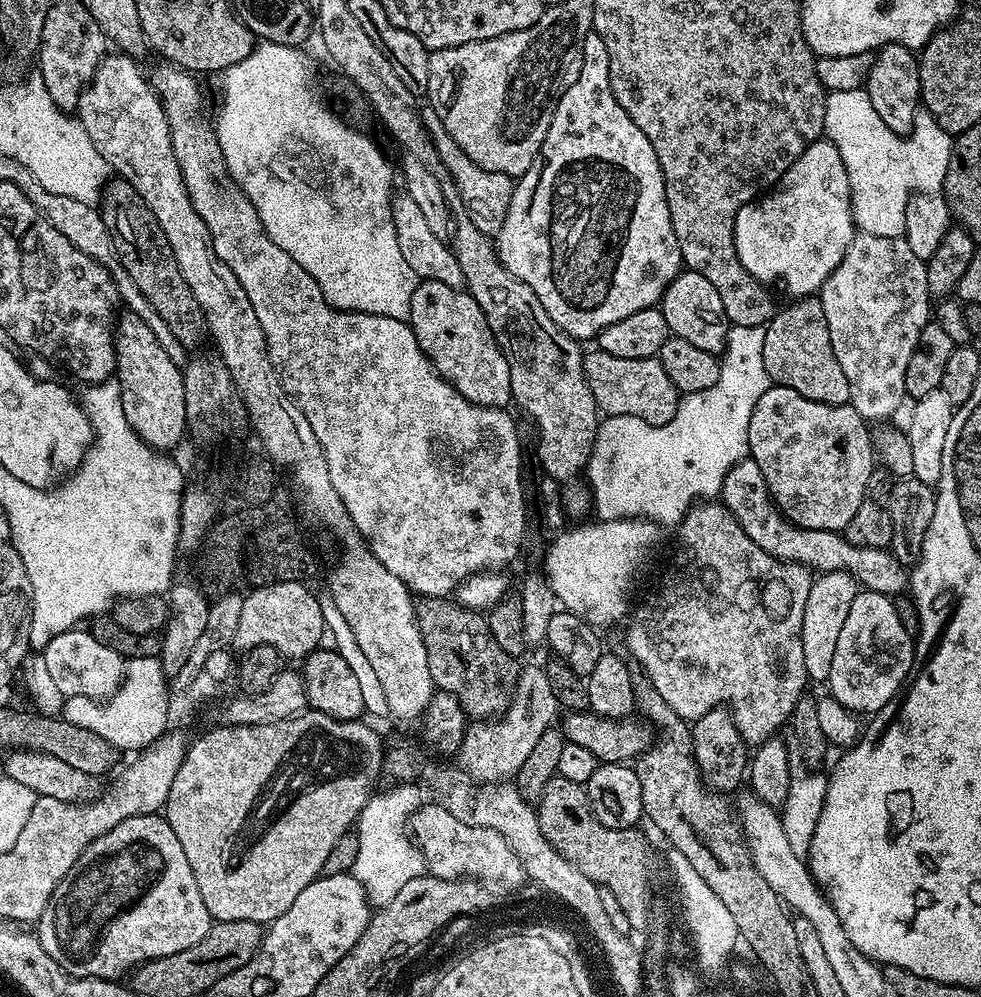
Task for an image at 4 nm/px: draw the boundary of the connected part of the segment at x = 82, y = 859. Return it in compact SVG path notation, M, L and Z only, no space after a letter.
M153 814L118 822L114 830L106 830L102 838L82 850L66 878L62 878L54 894L50 894L50 902L38 921L38 935L46 954L71 976L119 981L148 960L166 958L178 954L178 950L198 946L213 923L206 902L202 902L202 894L198 894L198 882L194 882L194 870L190 870L190 862L186 862L182 842L178 842L163 815Z

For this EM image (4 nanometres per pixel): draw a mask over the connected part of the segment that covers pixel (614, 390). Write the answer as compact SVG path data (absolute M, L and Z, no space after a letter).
M588 350L584 352L584 373L597 409L609 416L633 416L652 426L662 426L674 418L680 404L681 393L670 382L670 374L666 374L659 358L614 358L614 354Z

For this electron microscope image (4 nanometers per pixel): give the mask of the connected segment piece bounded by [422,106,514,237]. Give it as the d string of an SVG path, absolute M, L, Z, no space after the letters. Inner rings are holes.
M431 106L425 107L422 115L424 124L428 128L428 135L432 137L446 170L452 176L456 192L460 195L463 211L470 218L470 222L474 222L474 226L482 230L482 234L495 237L506 218L506 210L510 206L514 187L513 177L498 174L498 170L486 170L478 166L478 162L474 162L474 158L470 158L470 154L466 154L466 150L462 150L462 146L458 146L454 138L450 138L446 126L442 126L442 118L438 118L438 114Z

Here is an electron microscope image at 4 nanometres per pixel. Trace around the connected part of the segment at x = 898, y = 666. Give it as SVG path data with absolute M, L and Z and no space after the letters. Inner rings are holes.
M860 590L839 632L834 662L826 688L830 695L855 714L875 714L904 687L914 663L914 637L906 634L893 597Z

